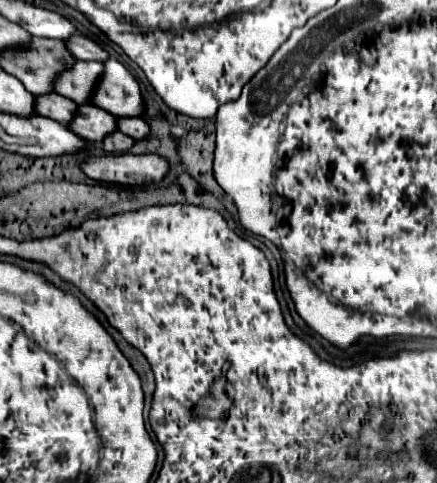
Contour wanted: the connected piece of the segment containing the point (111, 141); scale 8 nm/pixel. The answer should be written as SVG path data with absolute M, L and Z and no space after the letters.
M112 131L102 139L102 149L108 153L124 153L134 145L134 139L120 133L120 131Z

